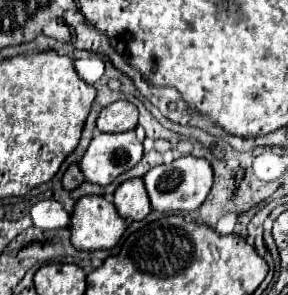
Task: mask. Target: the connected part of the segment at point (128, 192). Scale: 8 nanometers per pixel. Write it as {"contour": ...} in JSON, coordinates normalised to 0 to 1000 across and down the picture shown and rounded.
{"contour":[[[451,603],[424,617],[396,651],[396,698],[403,719],[444,753],[500,746],[528,705],[493,603]]]}

